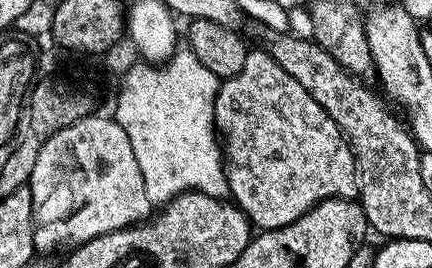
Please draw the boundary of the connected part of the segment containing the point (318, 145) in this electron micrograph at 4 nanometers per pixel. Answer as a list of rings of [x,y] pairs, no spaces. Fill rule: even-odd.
[[[257,49],[247,53],[244,68],[236,76],[219,85],[214,124],[224,135],[229,197],[265,232],[300,220],[325,198],[357,199],[358,166],[332,116],[265,49]]]

